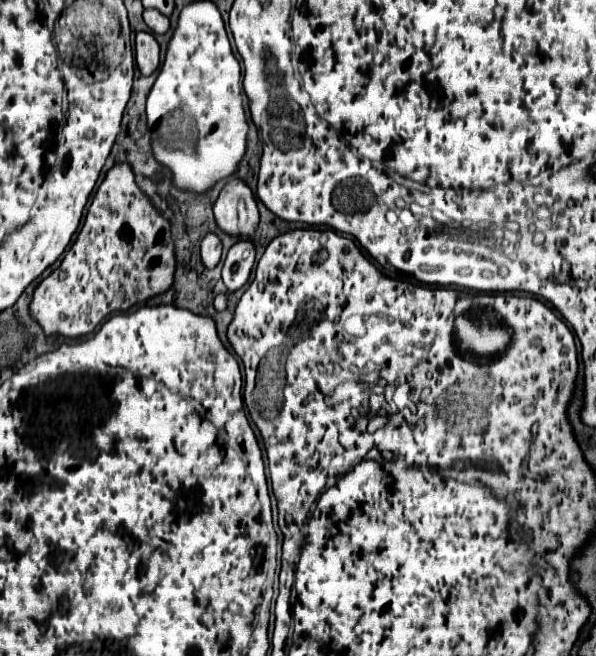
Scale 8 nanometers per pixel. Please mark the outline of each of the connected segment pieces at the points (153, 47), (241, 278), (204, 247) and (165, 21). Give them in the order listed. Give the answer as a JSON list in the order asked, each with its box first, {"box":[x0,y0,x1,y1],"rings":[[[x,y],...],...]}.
[{"box":[135,32,161,76],"rings":[[[137,32],[135,36],[135,62],[143,76],[149,76],[157,70],[161,58],[161,48],[151,32]]]},{"box":[223,236,255,292],"rings":[[[245,236],[229,248],[227,258],[223,262],[223,282],[229,292],[239,290],[249,280],[253,264],[255,264],[255,244],[251,238]]]},{"box":[201,232,221,268],"rings":[[[209,232],[201,242],[201,260],[207,268],[215,268],[221,258],[221,240],[217,234]]]},{"box":[143,10,171,34],"rings":[[[145,10],[143,18],[145,18],[145,24],[151,28],[151,32],[155,32],[155,34],[165,34],[171,26],[171,20],[155,10]]]}]

